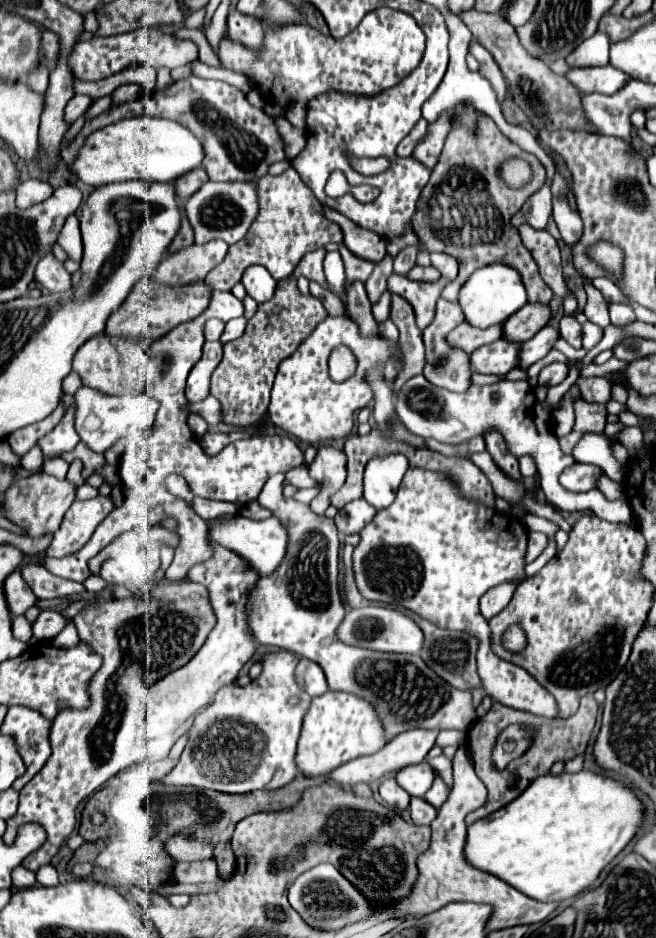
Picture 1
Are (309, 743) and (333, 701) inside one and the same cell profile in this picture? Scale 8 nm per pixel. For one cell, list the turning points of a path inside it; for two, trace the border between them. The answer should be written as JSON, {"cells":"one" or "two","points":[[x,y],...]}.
{"cells":"one","points":[[325,723]]}

